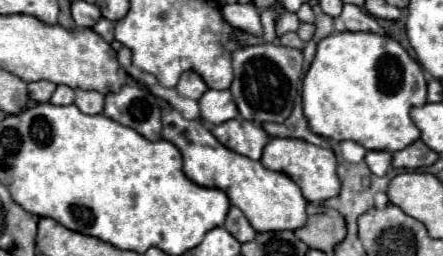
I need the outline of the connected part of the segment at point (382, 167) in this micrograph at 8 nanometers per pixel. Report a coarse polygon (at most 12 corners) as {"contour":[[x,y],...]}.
{"contour":[[369,151],[365,163],[379,177],[389,171],[393,155]]}

